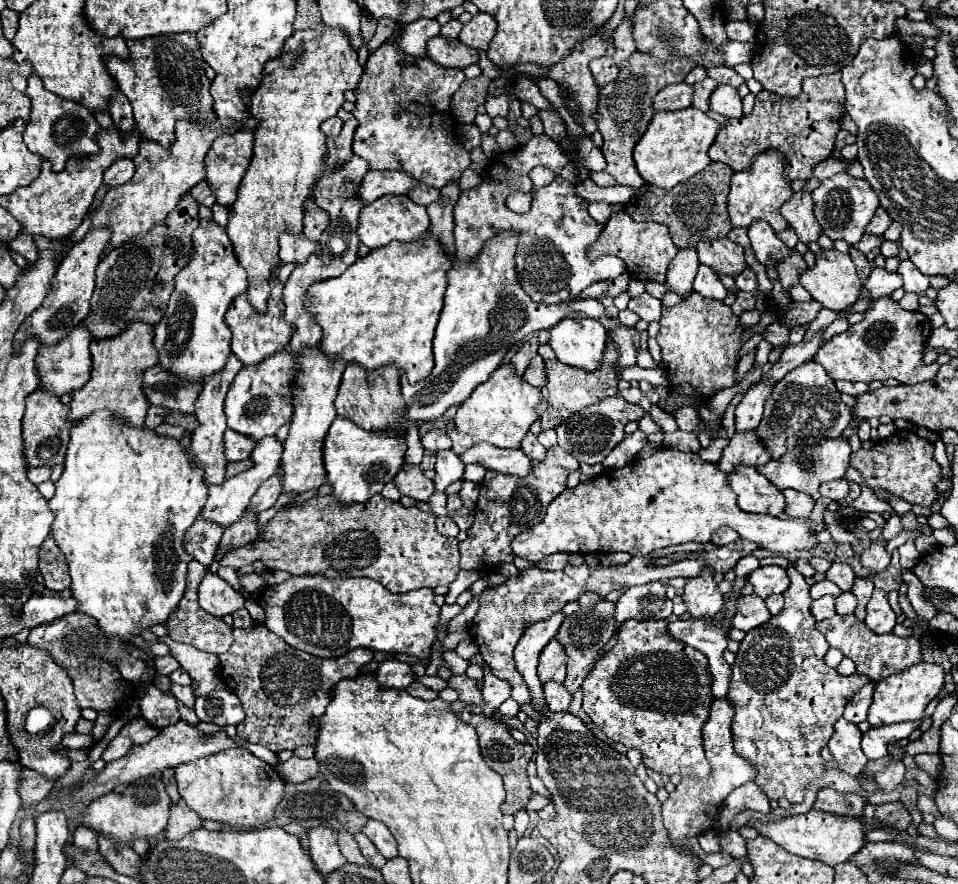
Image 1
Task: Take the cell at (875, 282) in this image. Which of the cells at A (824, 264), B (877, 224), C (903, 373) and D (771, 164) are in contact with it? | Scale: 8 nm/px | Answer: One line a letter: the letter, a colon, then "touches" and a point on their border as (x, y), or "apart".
A: touches (860, 289)
B: apart
C: touches (879, 296)
D: apart

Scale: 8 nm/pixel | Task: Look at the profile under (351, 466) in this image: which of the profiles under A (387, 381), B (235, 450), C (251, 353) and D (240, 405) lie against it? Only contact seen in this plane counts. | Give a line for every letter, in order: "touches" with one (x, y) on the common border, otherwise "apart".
A: touches (364, 428)
B: apart
C: apart
D: apart

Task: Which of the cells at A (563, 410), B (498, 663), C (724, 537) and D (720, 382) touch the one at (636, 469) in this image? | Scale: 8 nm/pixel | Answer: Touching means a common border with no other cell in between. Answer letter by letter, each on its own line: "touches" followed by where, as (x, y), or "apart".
A: apart
B: touches (671, 546)
C: touches (725, 526)
D: apart

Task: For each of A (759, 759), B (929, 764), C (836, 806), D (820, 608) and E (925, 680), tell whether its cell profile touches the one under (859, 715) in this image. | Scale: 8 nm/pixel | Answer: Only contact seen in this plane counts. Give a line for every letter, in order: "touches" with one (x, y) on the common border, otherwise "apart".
A: touches (851, 696)
B: apart
C: apart
D: apart
E: touches (871, 702)

